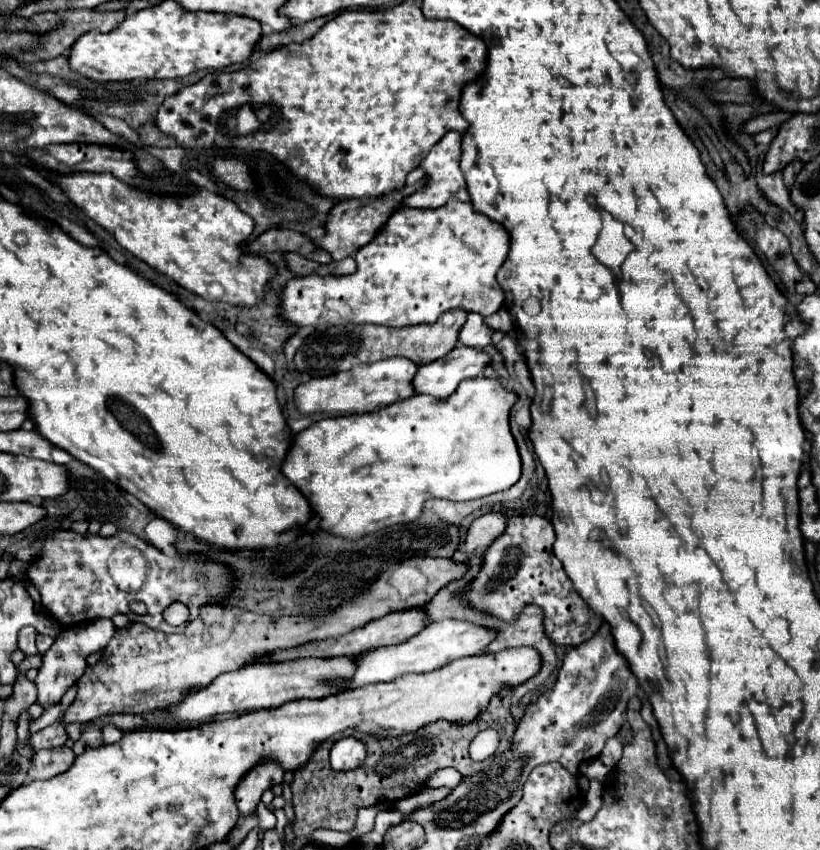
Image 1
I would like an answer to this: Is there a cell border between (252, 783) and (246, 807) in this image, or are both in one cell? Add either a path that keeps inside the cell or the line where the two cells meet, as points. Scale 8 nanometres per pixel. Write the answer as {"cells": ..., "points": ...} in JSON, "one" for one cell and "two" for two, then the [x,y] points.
{"cells":"one","points":[[250,795]]}

